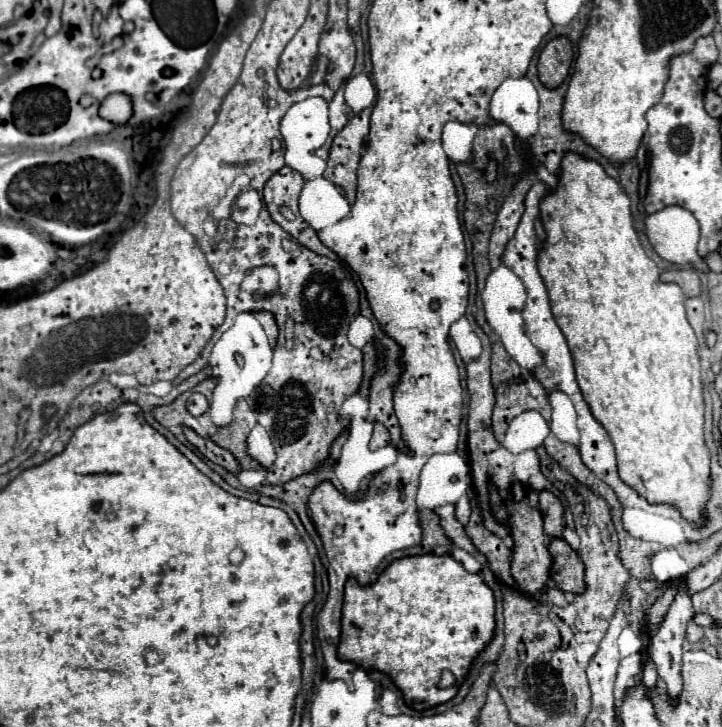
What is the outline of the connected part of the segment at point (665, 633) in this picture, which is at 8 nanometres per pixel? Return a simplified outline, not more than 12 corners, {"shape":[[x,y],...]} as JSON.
{"shape":[[684,581],[652,637],[650,655],[668,695],[682,691],[680,659],[692,599]]}

